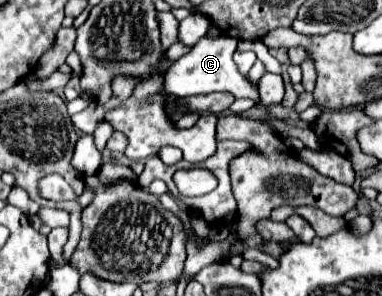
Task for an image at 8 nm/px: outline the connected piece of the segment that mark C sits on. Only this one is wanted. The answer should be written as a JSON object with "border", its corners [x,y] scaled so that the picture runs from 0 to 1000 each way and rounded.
{"border":[[[542,118],[531,132],[521,132],[521,145],[505,159],[500,179],[490,179],[484,193],[474,193],[469,206],[458,206],[437,253],[432,253],[432,307],[442,321],[458,328],[500,328],[500,321],[547,321],[547,314],[605,314],[615,334],[647,328],[657,334],[668,355],[678,348],[678,307],[668,287],[657,287],[652,274],[641,274],[631,260],[631,247],[620,240],[615,213],[610,213],[610,179],[620,166],[620,132],[605,132],[594,118],[579,118],[573,132],[542,132]]]}

